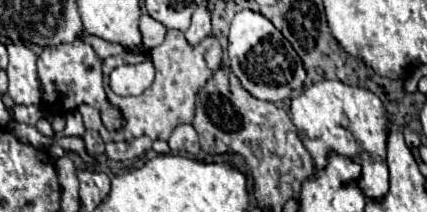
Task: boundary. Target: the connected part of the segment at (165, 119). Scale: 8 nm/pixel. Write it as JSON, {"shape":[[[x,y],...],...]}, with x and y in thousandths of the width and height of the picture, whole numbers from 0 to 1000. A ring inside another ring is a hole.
{"shape":[[[391,142],[391,170],[386,170],[382,208],[363,217],[358,236],[349,236],[349,283],[363,302],[363,330],[368,330],[363,340],[363,377],[330,453],[316,453],[316,462],[274,453],[251,406],[255,396],[255,340],[269,321],[269,302],[283,302],[288,283],[316,292],[316,255],[297,245],[297,255],[246,274],[241,283],[241,396],[246,396],[251,481],[283,538],[293,585],[279,613],[251,623],[251,604],[237,575],[237,528],[227,509],[208,500],[208,491],[190,491],[180,519],[194,547],[199,604],[227,613],[241,660],[246,660],[246,632],[251,632],[265,670],[274,670],[274,660],[311,660],[311,651],[326,651],[326,642],[349,642],[354,660],[391,660],[410,594],[452,575],[452,547],[457,547],[457,443],[475,406],[475,387],[518,311],[518,264],[522,264],[518,208],[499,170],[485,170],[461,217],[447,217],[429,151]]]}

